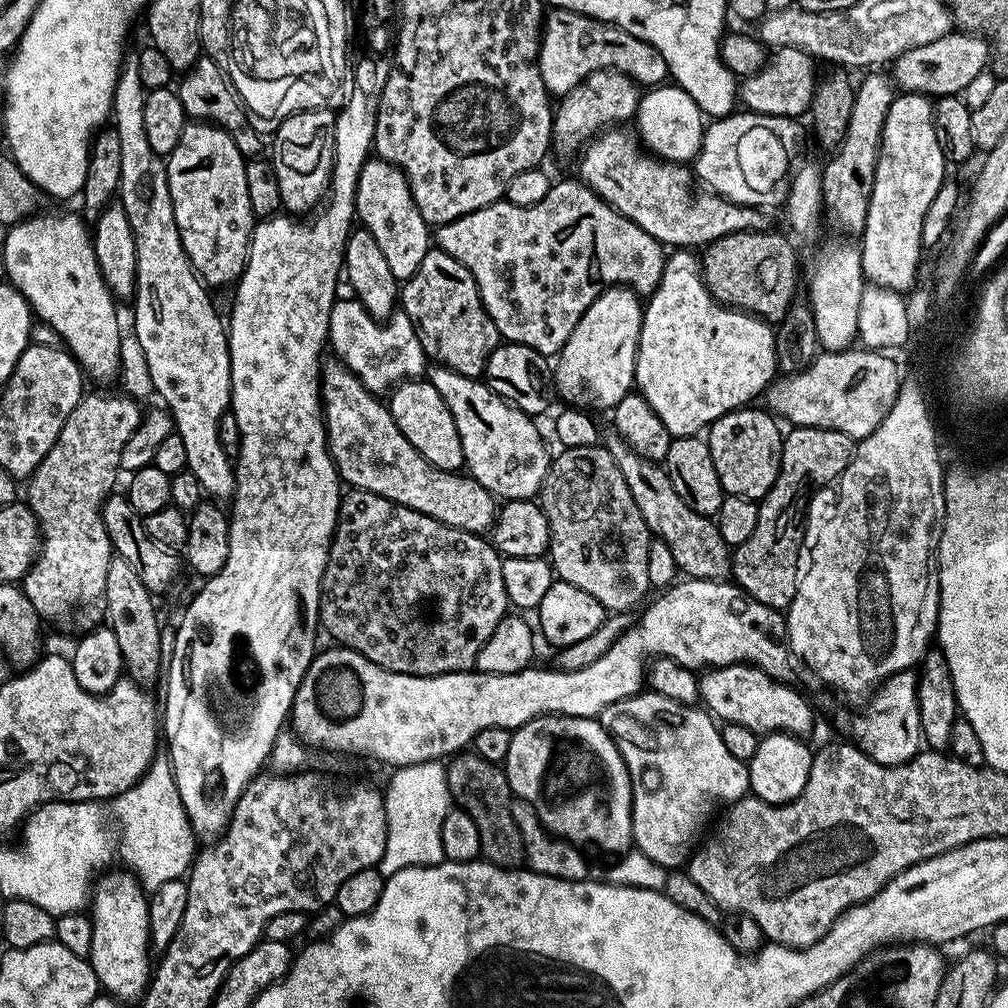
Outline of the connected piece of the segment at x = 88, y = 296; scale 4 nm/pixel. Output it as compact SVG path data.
M48 212L11 225L4 236L4 268L12 287L21 292L33 313L65 340L67 351L81 369L96 380L112 380L120 372L117 301L100 272L89 225L77 216Z

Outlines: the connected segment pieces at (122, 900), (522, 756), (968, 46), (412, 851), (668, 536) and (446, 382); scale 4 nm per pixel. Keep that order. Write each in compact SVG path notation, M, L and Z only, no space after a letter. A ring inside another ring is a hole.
M113 871L99 877L98 887L90 900L92 917L92 950L90 963L96 983L107 995L121 1001L139 1001L148 987L150 937L148 934L148 902L145 889L127 871Z
M551 714L540 716L537 720L531 720L529 724L524 724L512 732L510 754L504 759L503 767L506 769L508 784L512 788L513 797L519 798L523 803L532 805L537 818L539 818L541 824L546 826L549 833L576 845L580 850L593 848L596 852L605 852L606 855L612 856L611 858L619 858L629 851L634 844L632 839L632 779L618 746L612 740L612 735L604 724L599 724L600 722L599 719L586 716L553 716ZM552 816L564 816L564 821L559 824L558 821L552 820Z
M951 30L936 41L906 50L891 65L890 75L897 89L939 98L963 93L964 88L970 86L971 80L985 72L989 64L990 44L985 37L963 30Z
M427 760L422 765L396 768L393 773L392 784L396 789L384 792L388 845L378 865L385 878L398 874L398 870L445 863L442 822L453 803L452 791L448 788L448 770L443 763Z
M612 434L606 441L606 447L615 458L618 470L622 470L626 486L630 486L630 494L634 494L634 502L638 502L638 510L642 510L648 531L664 540L666 546L670 546L670 554L674 554L677 569L685 577L697 580L727 577L730 572L729 545L724 543L709 517L698 514L685 500L678 498L678 490L674 490L667 471L657 461L647 460L633 452L619 435Z
M443 366L433 367L431 372L430 383L442 394L458 426L464 462L471 479L505 501L535 497L544 487L550 463L548 448L536 425L539 423L489 388L483 379L463 376Z

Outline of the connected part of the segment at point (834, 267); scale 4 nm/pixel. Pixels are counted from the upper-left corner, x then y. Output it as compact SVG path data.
M859 243L828 244L814 258L810 274L810 319L816 327L819 347L826 352L846 352L857 343L858 302L862 302L862 290L866 277L861 268Z

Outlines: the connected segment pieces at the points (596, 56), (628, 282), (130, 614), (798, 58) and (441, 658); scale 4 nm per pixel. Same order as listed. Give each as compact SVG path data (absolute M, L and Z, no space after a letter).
M557 8L547 13L542 32L538 63L540 77L549 93L563 93L565 89L578 86L590 73L604 69L623 72L643 86L660 86L669 79L668 63L660 51L614 24L605 24L603 20L583 16L581 12L571 12L569 8Z
M576 178L574 180L557 179L551 190L546 194L546 198L542 198L542 202L538 202L529 208L511 204L507 198L501 198L494 204L487 204L485 208L479 208L470 214L460 216L456 220L451 220L448 224L441 224L435 229L434 240L443 252L450 254L470 270L470 274L480 291L484 308L490 314L496 329L500 331L501 337L514 344L530 346L549 358L555 357L564 347L565 342L568 341L574 330L574 326L578 326L582 314L586 314L586 310L599 298L605 288L627 286L636 291L637 294L655 292L656 287L660 285L666 259L666 248L663 244L660 244L659 241L642 230L642 227L636 225L630 218L624 217L618 209L612 207L598 193L593 192L588 185Z
M113 558L110 562L110 570L106 574L106 590L104 591L103 603L106 605L106 620L112 629L112 633L118 638L118 650L122 650L124 667L127 675L136 684L148 686L156 675L161 675L162 660L160 664L160 620L156 617L156 608L152 605L153 593L148 591L148 587L138 578L134 566L130 562L119 558Z
M778 48L767 57L767 63L752 76L743 77L738 100L747 111L766 116L800 118L812 106L818 83L817 61L801 48Z
M361 488L349 491L340 502L340 519L336 521L336 533L332 535L332 546L328 549L328 565L324 571L324 582L320 593L320 624L333 636L337 645L353 648L361 652L370 662L391 672L401 672L411 676L441 676L447 672L467 672L475 669L478 650L494 634L498 622L509 611L510 601L506 594L506 582L502 582L504 560L499 552L483 535L464 532L461 528L451 528L440 520L430 518L413 508L387 500L377 492L367 492Z

